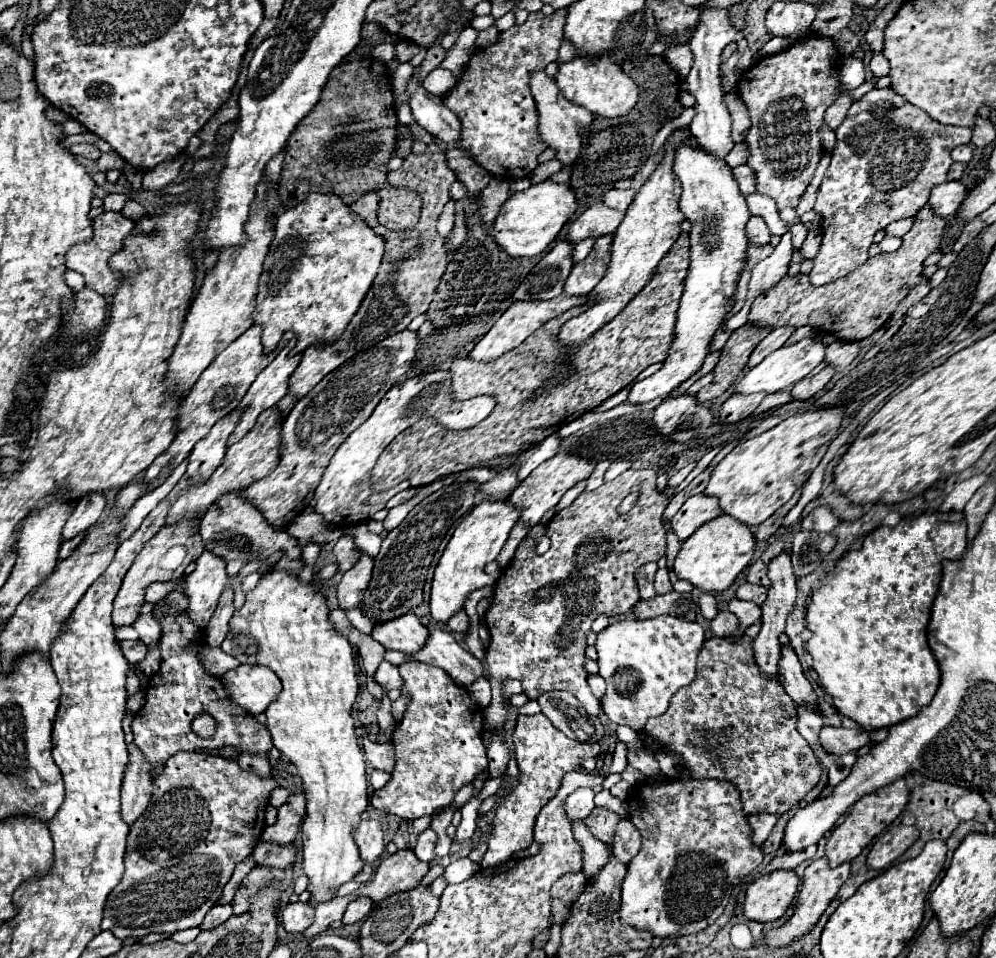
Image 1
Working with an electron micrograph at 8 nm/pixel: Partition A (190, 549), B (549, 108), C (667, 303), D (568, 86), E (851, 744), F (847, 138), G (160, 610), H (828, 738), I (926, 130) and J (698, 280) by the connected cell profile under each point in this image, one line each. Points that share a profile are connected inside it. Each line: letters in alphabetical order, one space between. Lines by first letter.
A
B
C
D
E H
F I
G
J

